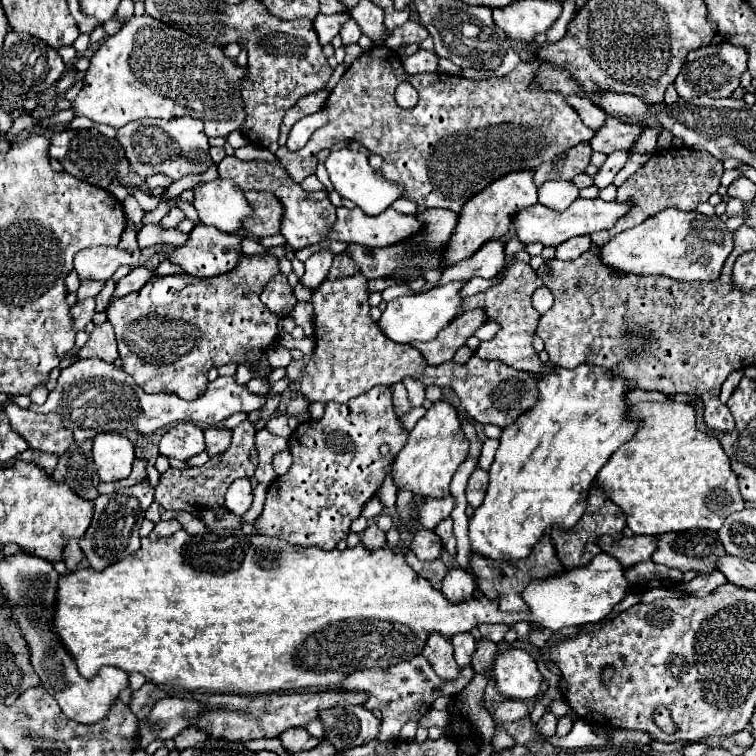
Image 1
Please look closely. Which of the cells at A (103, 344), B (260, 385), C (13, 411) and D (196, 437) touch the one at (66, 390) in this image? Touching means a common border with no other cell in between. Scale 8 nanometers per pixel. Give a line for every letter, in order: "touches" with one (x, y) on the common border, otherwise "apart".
A: touches (98, 358)
B: touches (253, 392)
C: touches (60, 420)
D: touches (186, 421)

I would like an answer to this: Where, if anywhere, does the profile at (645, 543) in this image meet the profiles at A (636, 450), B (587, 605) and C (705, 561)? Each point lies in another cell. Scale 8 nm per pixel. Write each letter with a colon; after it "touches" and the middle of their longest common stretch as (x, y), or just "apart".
A: touches (645, 534)
B: touches (615, 558)
C: touches (657, 547)

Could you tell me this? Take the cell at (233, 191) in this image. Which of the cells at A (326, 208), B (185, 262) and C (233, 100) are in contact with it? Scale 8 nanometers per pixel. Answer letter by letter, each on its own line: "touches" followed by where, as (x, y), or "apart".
A: touches (233, 181)
B: touches (220, 230)
C: apart

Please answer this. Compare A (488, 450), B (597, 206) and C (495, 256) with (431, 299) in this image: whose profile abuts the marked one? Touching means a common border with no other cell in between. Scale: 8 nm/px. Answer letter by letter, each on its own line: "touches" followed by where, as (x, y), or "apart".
A: apart
B: apart
C: touches (451, 282)

